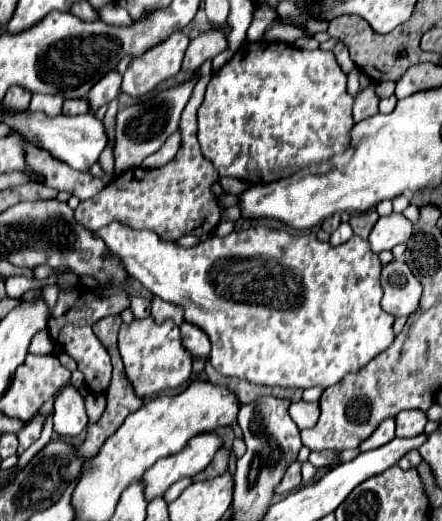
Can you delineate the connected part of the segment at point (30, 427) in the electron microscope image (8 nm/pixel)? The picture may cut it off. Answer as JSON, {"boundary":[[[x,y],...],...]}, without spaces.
{"boundary":[[[51,412],[35,414],[35,416],[31,418],[31,422],[27,422],[27,424],[17,432],[17,438],[19,438],[19,452],[23,452],[27,446],[31,446],[31,444],[41,436],[43,424],[47,422],[49,416],[51,416]]]}

